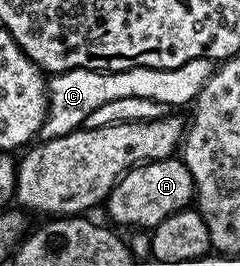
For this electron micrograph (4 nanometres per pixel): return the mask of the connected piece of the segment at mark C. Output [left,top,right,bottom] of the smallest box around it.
[40,59,215,139]

